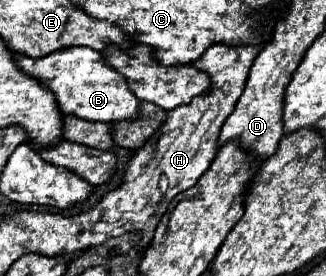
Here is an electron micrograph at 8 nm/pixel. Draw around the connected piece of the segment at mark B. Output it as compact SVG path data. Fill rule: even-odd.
M68 47L68 49L54 51L48 57L42 57L42 59L30 59L26 55L16 55L16 63L18 63L18 67L22 71L36 77L46 89L56 93L58 107L60 107L60 111L64 115L74 115L74 117L80 117L80 119L86 119L86 121L114 123L114 121L120 121L122 117L134 117L134 113L138 113L138 101L140 99L132 95L132 91L130 91L130 87L126 83L126 77L120 75L116 69L112 69L104 61L102 53L98 53L98 51L90 49L90 47Z

